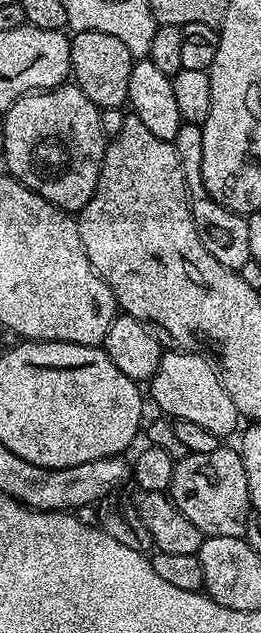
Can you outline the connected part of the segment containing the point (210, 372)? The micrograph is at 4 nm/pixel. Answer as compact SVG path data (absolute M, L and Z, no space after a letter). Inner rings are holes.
M182 350L164 351L157 374L153 374L149 381L149 388L156 406L160 408L158 411L164 417L193 422L220 438L234 437L240 427L237 406L233 406L233 398L229 398L214 363L206 355Z

